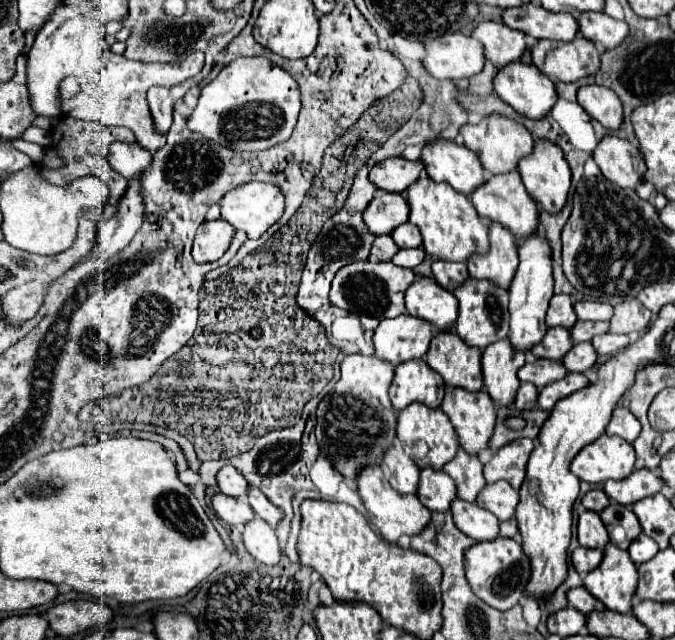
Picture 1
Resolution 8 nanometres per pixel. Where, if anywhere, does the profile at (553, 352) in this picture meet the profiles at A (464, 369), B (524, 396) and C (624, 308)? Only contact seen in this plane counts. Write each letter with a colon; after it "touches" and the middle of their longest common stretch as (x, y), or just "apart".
A: apart
B: apart
C: apart

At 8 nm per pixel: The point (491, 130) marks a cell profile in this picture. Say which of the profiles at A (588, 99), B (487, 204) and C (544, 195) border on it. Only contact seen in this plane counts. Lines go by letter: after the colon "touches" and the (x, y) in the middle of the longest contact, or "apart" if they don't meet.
A: apart
B: touches (502, 173)
C: touches (526, 155)

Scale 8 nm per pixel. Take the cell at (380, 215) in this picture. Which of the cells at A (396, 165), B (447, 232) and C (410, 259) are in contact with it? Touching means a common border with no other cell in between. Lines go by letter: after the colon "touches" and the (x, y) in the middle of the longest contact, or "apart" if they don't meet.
A: touches (390, 192)
B: touches (407, 205)
C: apart

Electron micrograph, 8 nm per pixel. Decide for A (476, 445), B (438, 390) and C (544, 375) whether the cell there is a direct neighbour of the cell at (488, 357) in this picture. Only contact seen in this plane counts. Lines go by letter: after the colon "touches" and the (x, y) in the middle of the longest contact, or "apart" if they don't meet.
A: touches (489, 396)
B: apart
C: touches (518, 369)

